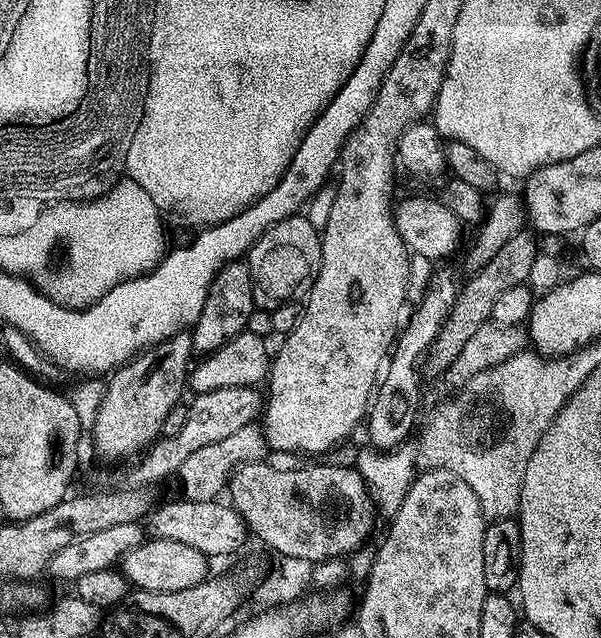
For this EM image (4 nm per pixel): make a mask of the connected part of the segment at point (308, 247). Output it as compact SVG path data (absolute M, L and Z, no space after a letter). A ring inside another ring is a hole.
M268 227L266 231L269 234L265 242L267 256L263 266L257 270L257 282L251 286L251 289L256 307L265 308L271 312L282 304L304 297L310 291L314 279L319 275L323 245L317 230L314 232L272 230ZM271 234L273 234L273 250L271 250Z

